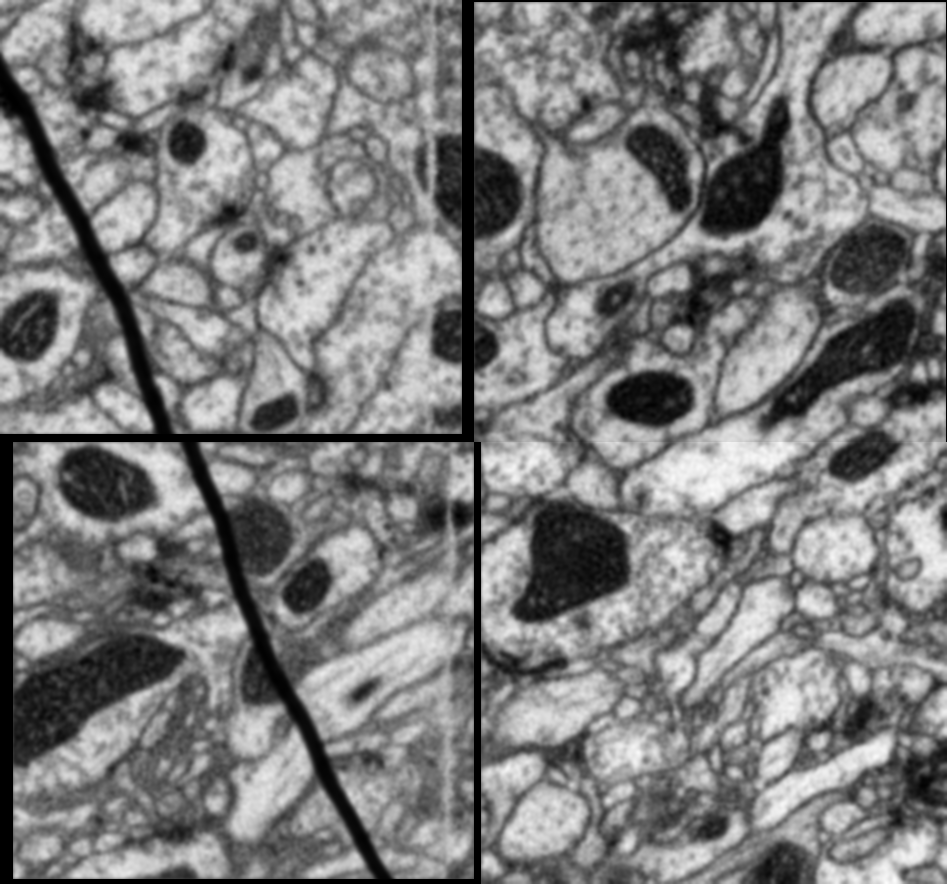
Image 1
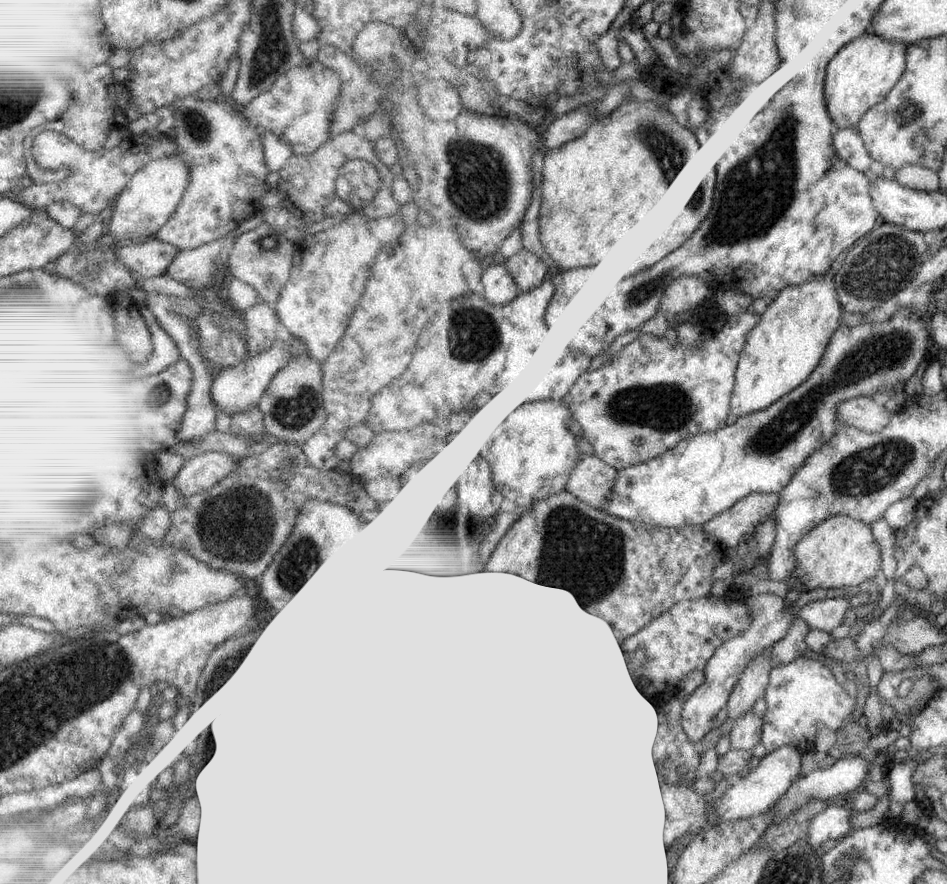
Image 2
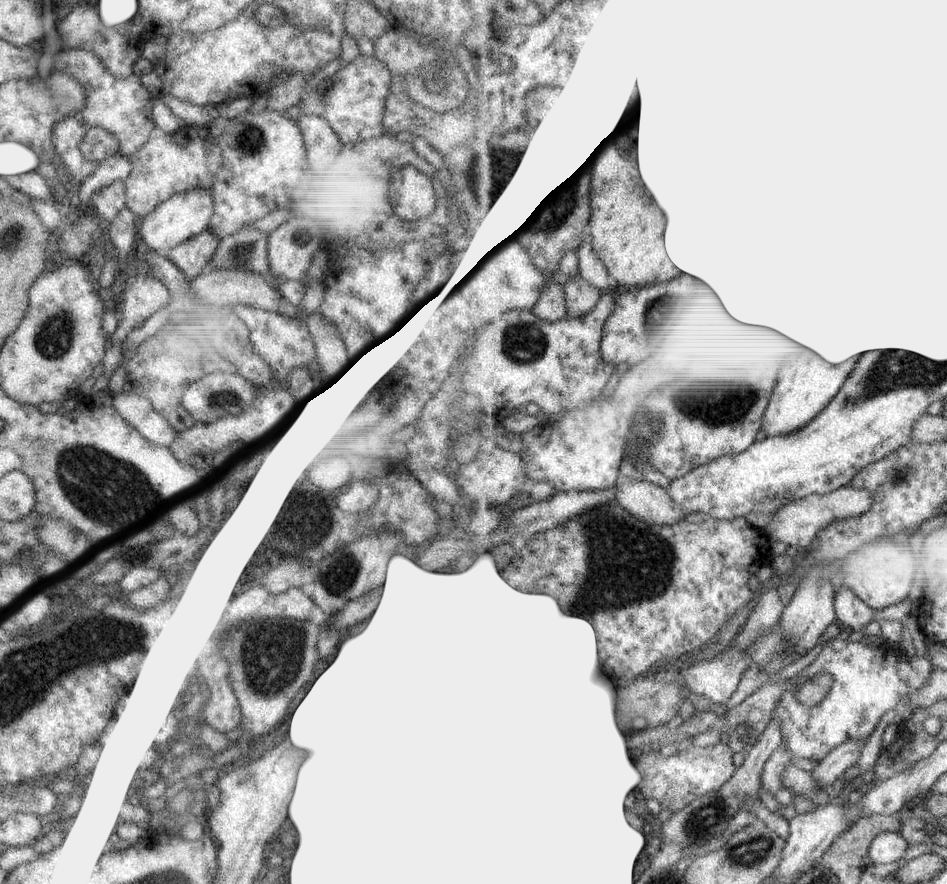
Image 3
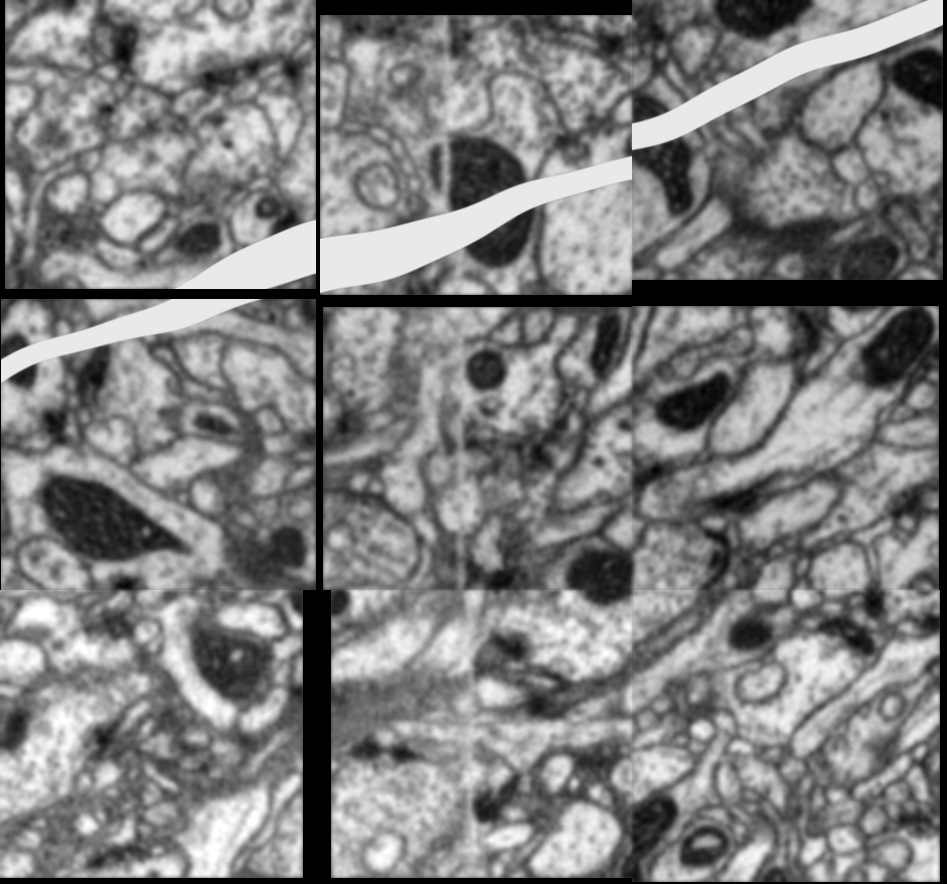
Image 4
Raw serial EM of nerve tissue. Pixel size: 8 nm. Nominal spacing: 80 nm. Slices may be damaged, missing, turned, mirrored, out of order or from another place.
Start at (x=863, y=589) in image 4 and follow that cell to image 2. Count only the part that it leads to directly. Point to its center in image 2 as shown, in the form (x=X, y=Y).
(x=842, y=552)

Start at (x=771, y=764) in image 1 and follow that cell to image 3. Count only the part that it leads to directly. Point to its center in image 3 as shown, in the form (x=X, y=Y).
(x=832, y=768)

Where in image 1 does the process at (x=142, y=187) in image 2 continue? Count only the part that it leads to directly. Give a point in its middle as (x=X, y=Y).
(x=118, y=225)

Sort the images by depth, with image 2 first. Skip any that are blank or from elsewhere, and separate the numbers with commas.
2, 1, 3, 4

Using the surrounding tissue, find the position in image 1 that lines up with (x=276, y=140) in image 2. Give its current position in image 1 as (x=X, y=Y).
(x=264, y=144)

